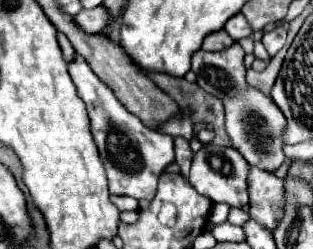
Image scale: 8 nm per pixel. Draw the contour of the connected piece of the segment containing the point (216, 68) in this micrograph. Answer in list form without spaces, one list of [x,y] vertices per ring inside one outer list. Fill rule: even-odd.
[[[239,43],[231,45],[229,49],[209,53],[209,51],[197,51],[193,55],[191,71],[197,75],[197,83],[201,89],[205,89],[211,95],[217,95],[223,101],[225,107],[225,131],[231,139],[231,145],[243,155],[243,159],[251,167],[259,167],[267,173],[275,173],[285,161],[283,153],[283,131],[285,131],[285,115],[281,115],[281,109],[273,103],[269,95],[263,91],[247,85],[245,81],[245,65],[243,65],[243,49]]]

